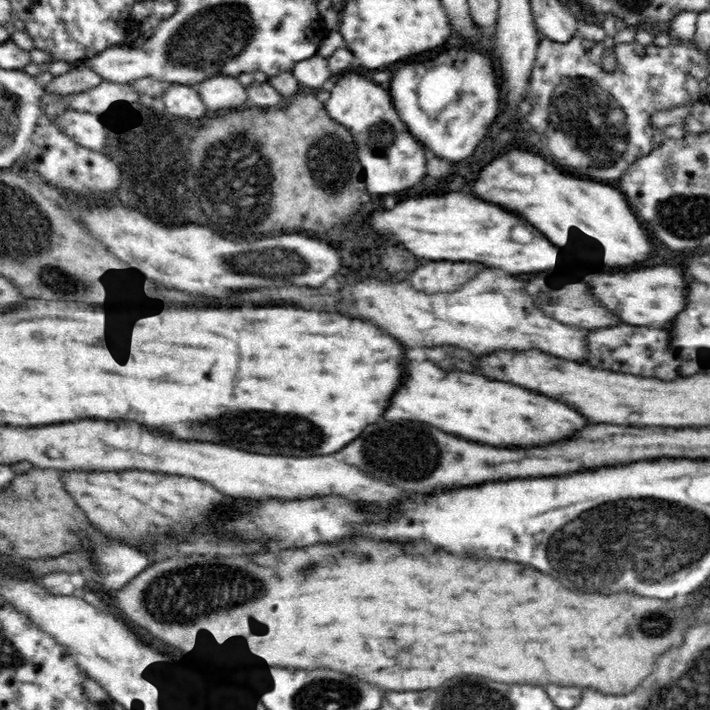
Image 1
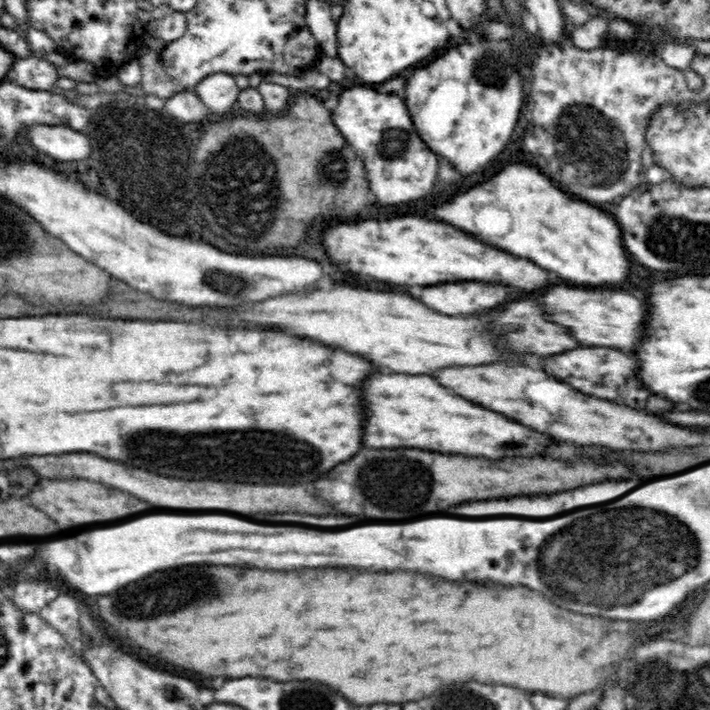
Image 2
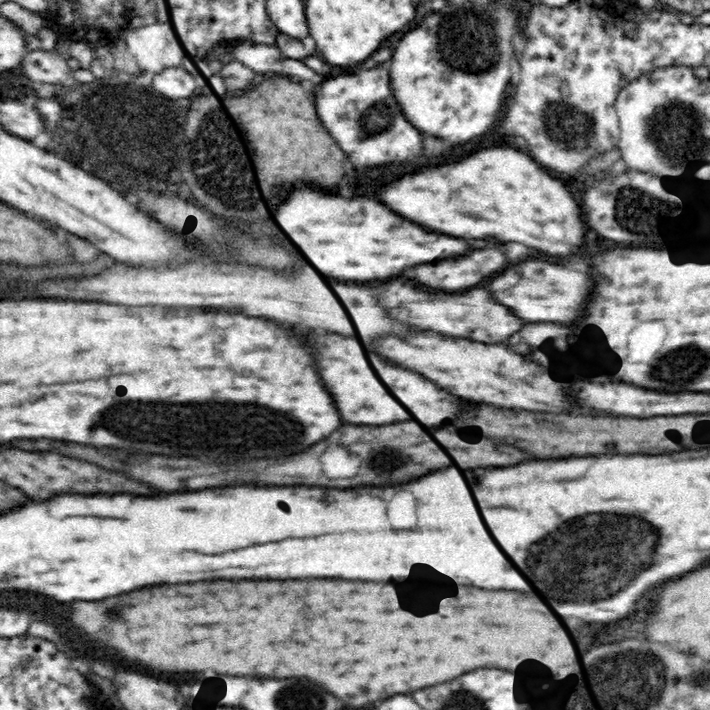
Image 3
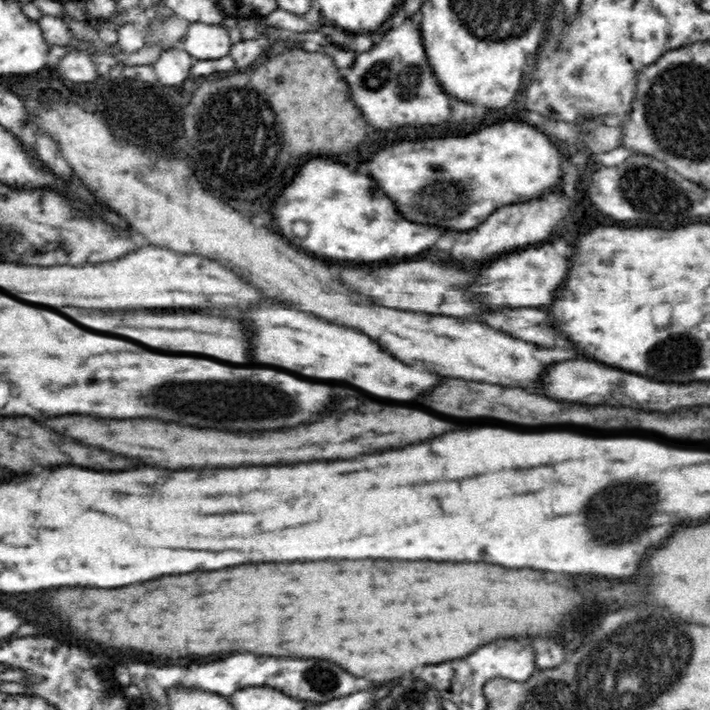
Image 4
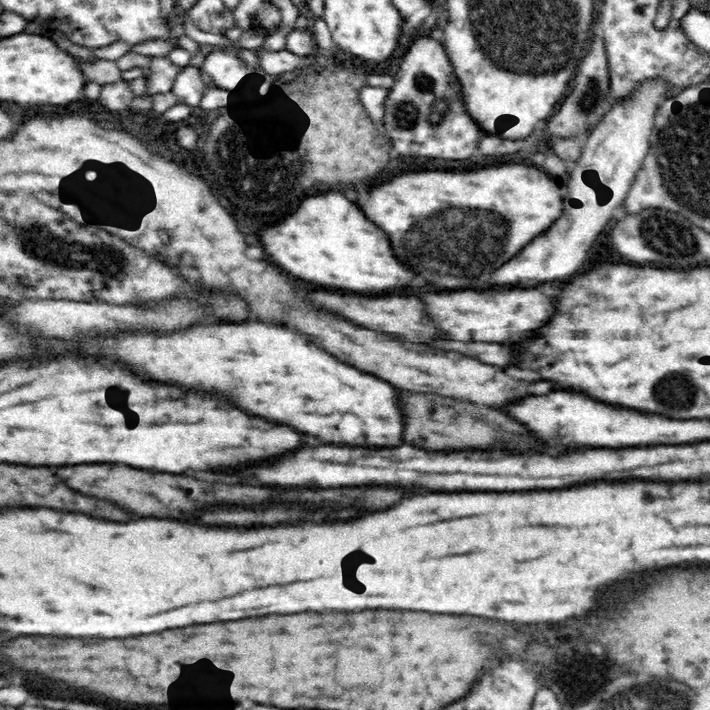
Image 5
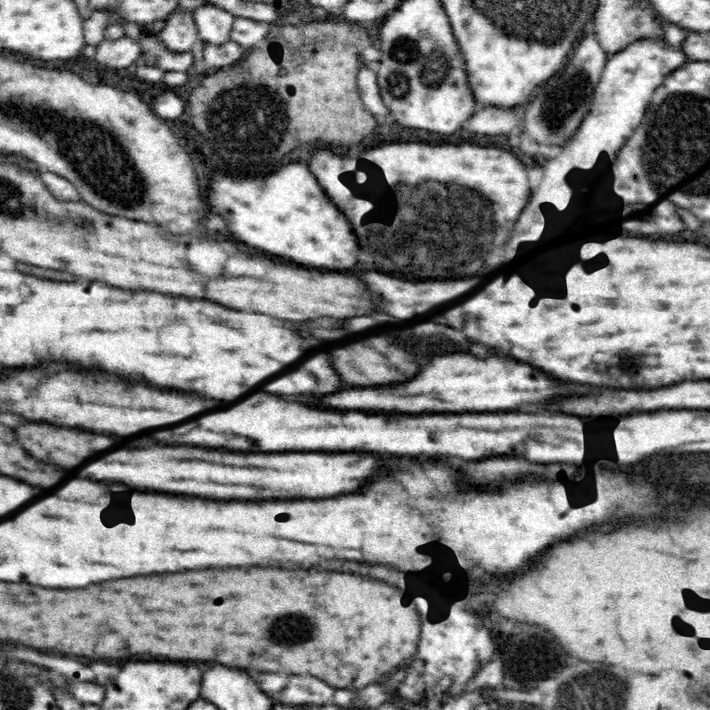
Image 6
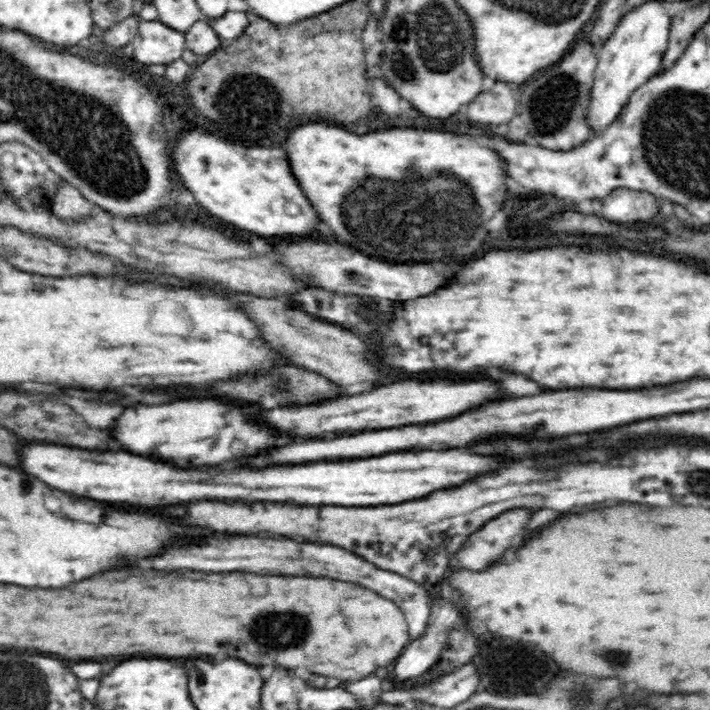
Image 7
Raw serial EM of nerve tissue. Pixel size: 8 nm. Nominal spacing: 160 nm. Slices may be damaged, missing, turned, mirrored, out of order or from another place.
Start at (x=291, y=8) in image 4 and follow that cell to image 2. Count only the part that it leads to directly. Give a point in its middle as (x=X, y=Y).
(x=318, y=14)

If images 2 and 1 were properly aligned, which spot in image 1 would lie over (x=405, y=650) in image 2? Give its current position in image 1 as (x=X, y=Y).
(x=409, y=639)

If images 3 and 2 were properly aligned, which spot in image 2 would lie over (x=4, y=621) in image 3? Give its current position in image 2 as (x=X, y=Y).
(x=8, y=609)

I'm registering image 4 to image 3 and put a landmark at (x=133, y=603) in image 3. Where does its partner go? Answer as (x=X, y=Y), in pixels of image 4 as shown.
(x=155, y=589)

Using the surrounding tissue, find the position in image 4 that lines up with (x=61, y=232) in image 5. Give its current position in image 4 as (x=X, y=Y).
(x=39, y=194)

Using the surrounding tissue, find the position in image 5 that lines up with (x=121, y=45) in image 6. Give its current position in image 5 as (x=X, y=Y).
(x=135, y=74)

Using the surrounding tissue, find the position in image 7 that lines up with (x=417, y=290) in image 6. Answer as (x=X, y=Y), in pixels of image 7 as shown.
(x=409, y=274)

